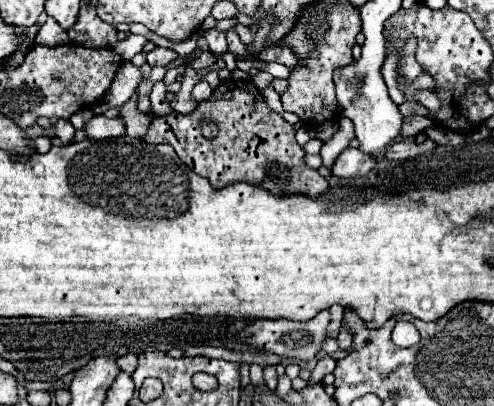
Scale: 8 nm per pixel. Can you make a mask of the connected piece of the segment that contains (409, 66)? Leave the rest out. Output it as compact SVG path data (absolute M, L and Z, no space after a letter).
M417 38L405 40L403 54L401 54L401 60L399 60L399 72L401 72L401 78L403 78L403 82L399 80L399 88L405 94L405 100L407 102L413 102L413 96L417 94L417 90L411 88L413 80L419 74L423 74L421 64L417 64L417 60L415 60L415 48L417 48Z

